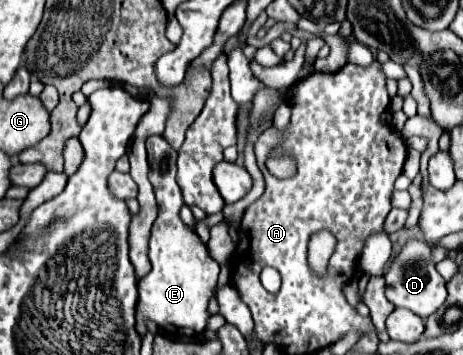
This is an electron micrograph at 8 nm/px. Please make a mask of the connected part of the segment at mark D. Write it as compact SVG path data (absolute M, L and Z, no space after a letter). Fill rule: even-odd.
M412 238L408 240L402 250L390 260L386 268L386 298L398 306L398 308L408 308L420 318L428 318L434 314L446 300L446 280L438 274L436 264L432 262L432 246L424 240Z

